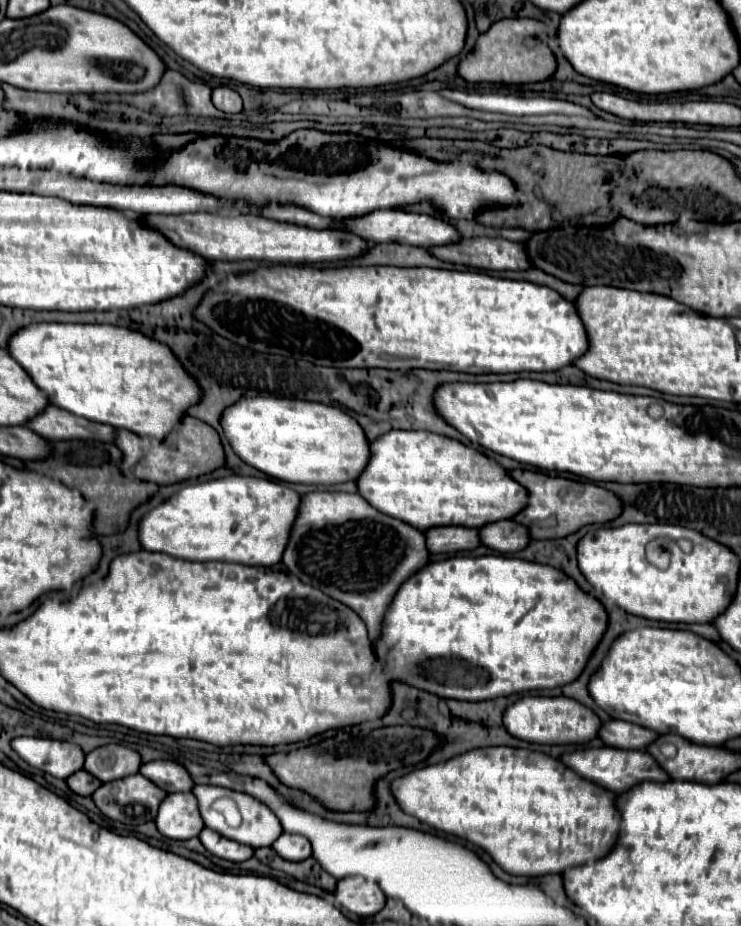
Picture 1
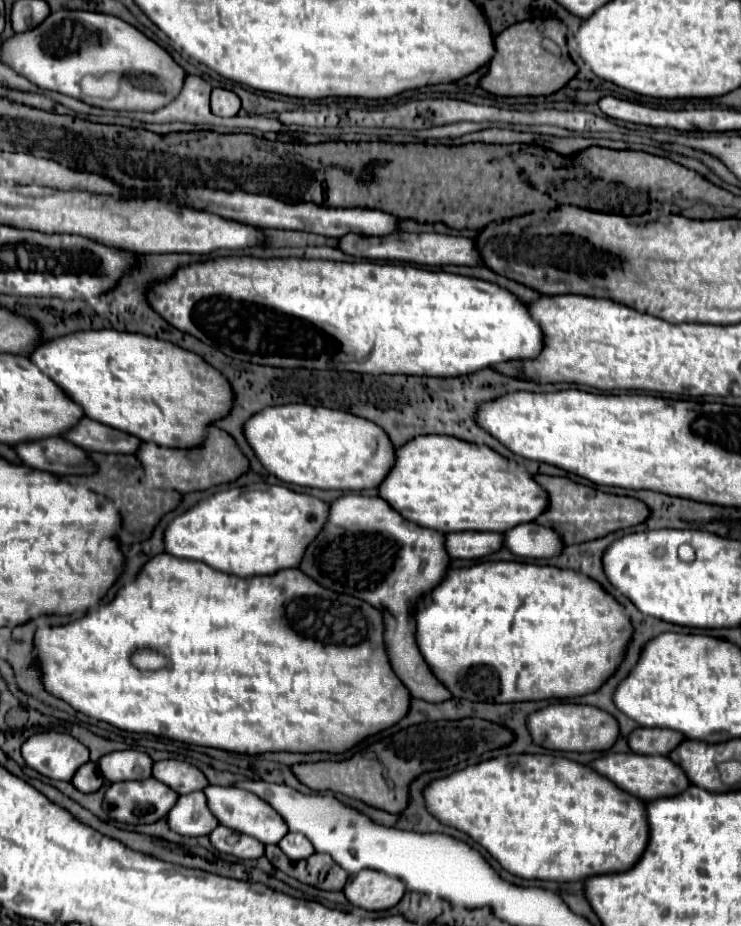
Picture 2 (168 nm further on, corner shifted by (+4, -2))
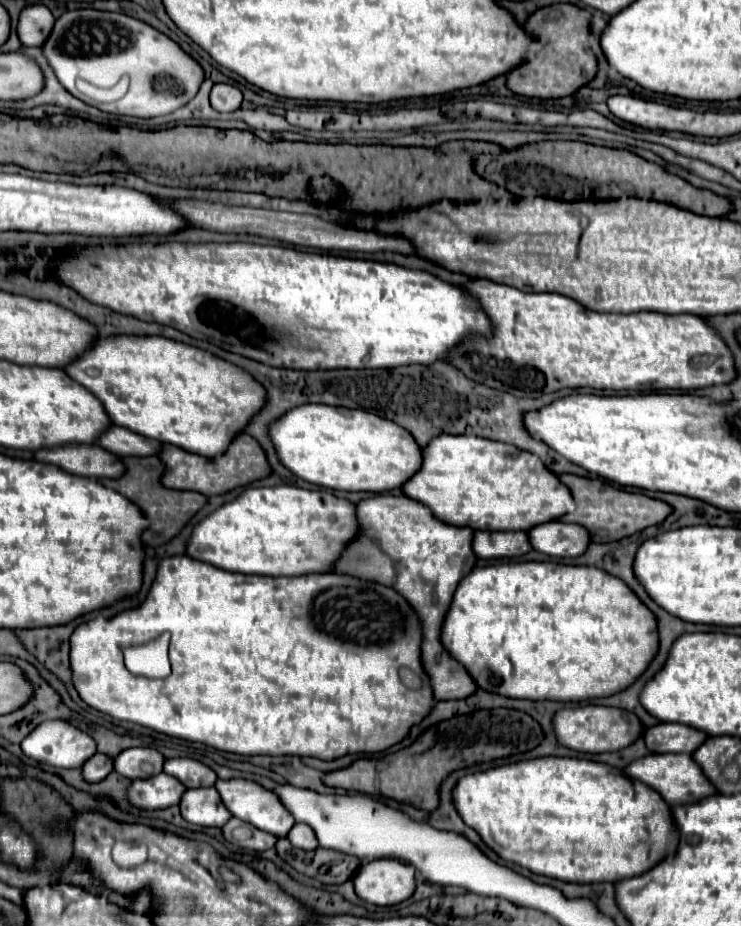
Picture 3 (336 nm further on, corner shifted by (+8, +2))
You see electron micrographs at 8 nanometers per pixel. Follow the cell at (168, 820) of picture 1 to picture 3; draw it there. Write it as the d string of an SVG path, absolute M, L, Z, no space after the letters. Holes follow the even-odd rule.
M215 788L187 790L181 798L181 814L185 820L199 826L225 826L231 820L231 812L221 802Z

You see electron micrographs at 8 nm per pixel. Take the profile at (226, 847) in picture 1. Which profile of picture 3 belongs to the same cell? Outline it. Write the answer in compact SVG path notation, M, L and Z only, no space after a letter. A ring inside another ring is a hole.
M231 818L225 826L223 826L223 836L225 840L243 846L243 848L251 848L251 850L269 850L275 846L275 842L279 840L273 834L261 832L259 828L253 828L251 824L245 824L243 820Z

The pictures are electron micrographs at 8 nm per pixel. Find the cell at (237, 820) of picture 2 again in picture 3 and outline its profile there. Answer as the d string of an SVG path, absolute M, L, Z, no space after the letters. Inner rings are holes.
M243 778L217 780L215 788L219 790L223 804L229 808L229 812L235 818L241 818L243 822L249 822L249 824L253 824L259 830L265 830L265 832L271 832L271 834L277 834L279 838L283 838L283 836L287 836L287 832L295 824L293 814L289 814L287 808L281 806L281 800L277 800L277 794L267 790L267 788L263 788L263 786L259 786L253 780L243 780Z

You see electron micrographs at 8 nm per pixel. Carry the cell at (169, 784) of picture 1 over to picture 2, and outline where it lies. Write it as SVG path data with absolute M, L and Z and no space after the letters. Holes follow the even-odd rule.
M161 760L153 764L153 778L169 784L177 794L189 794L195 790L203 790L209 782L207 778L191 764L179 760Z

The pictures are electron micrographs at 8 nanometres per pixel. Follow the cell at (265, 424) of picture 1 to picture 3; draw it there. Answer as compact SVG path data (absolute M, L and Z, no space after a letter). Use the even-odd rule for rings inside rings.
M305 404L271 424L279 460L299 478L343 492L389 492L419 472L423 450L399 424L365 410Z

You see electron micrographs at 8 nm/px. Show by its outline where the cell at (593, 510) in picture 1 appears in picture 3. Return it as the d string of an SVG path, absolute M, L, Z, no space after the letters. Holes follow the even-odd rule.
M563 474L559 476L567 486L571 486L577 502L577 510L571 514L565 514L561 520L565 522L577 522L585 526L593 534L593 542L615 542L625 536L631 536L635 532L641 532L649 526L661 524L673 508L665 504L663 500L649 498L645 494L635 494L635 492L625 492L619 488L613 488L609 484L603 484L599 478L581 478L581 476L571 476Z

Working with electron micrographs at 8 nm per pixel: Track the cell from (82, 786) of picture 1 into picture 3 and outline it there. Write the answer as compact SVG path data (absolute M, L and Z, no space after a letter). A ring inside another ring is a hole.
M95 754L83 766L83 776L87 782L99 782L113 770L113 756Z

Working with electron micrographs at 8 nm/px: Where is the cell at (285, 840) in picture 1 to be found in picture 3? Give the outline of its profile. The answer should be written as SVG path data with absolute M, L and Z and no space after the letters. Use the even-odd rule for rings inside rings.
M295 824L295 826L291 828L291 832L287 834L287 838L291 840L293 846L303 848L303 850L313 850L313 848L319 846L313 828L309 828L307 824Z

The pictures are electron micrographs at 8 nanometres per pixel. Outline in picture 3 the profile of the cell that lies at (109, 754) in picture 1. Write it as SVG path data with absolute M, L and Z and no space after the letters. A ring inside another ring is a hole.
M129 748L115 758L115 770L131 780L149 778L163 770L165 756L153 748Z

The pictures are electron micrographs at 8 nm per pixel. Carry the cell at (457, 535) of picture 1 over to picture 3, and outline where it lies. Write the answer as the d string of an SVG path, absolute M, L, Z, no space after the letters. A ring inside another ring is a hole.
M475 532L473 552L479 558L517 558L531 550L527 532Z

